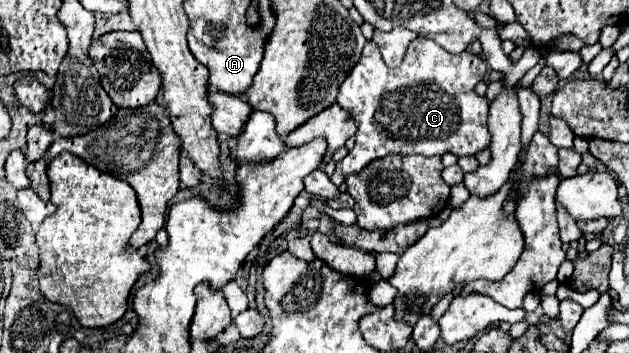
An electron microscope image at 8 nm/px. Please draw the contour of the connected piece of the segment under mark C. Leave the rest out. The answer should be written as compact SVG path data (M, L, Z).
M414 39L400 63L400 67L386 67L380 51L376 47L376 43L368 41L364 45L362 57L360 61L354 65L354 69L350 71L350 75L344 79L344 83L340 85L338 91L338 103L348 109L358 125L356 131L356 143L354 149L336 163L336 169L332 173L334 183L338 185L340 191L346 191L344 185L344 177L356 171L362 171L370 161L382 157L382 155L390 155L390 153L398 153L398 155L426 155L426 157L434 157L434 155L444 155L444 153L454 153L458 157L464 155L476 155L478 151L488 149L490 145L490 131L486 125L488 119L488 99L476 95L474 87L478 81L484 79L486 75L486 63L482 57L470 53L470 51L462 51L462 53L448 53L446 49L442 49L440 45L436 45L432 39Z

